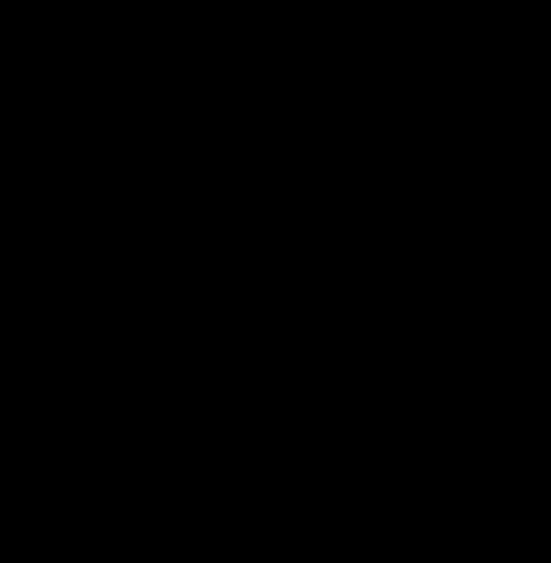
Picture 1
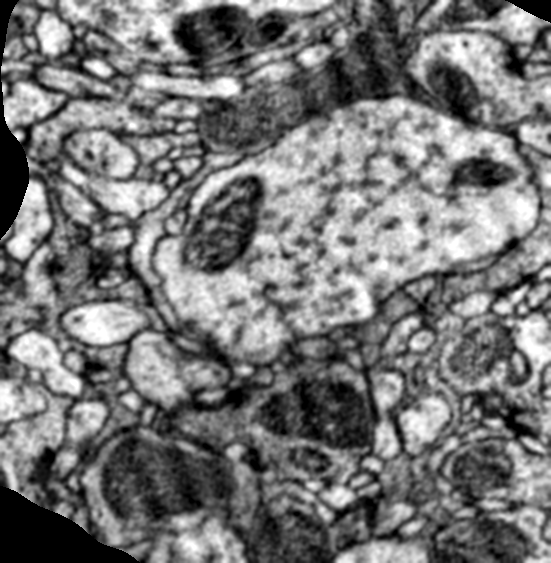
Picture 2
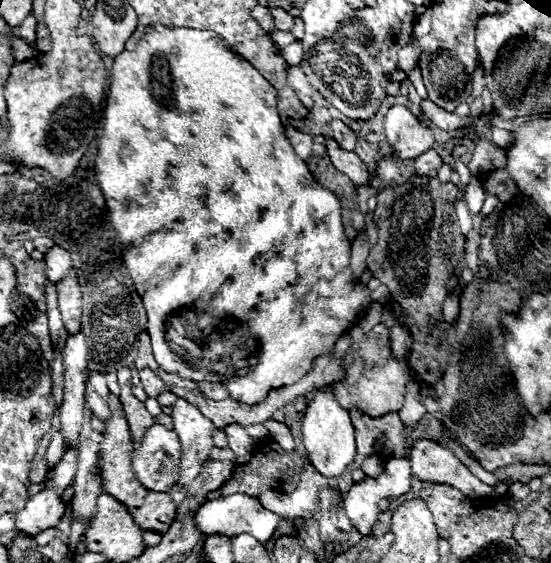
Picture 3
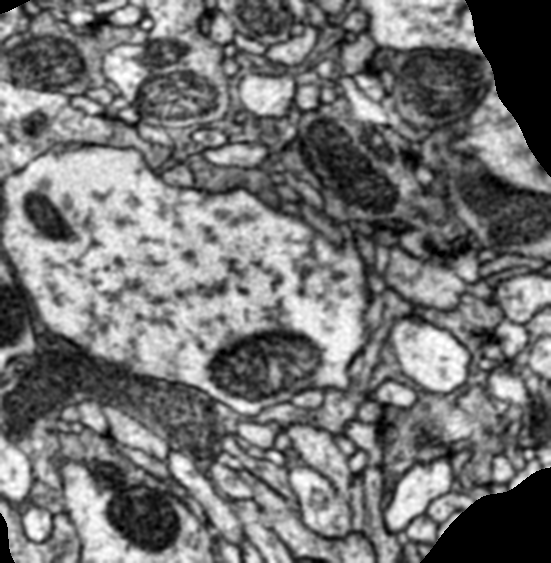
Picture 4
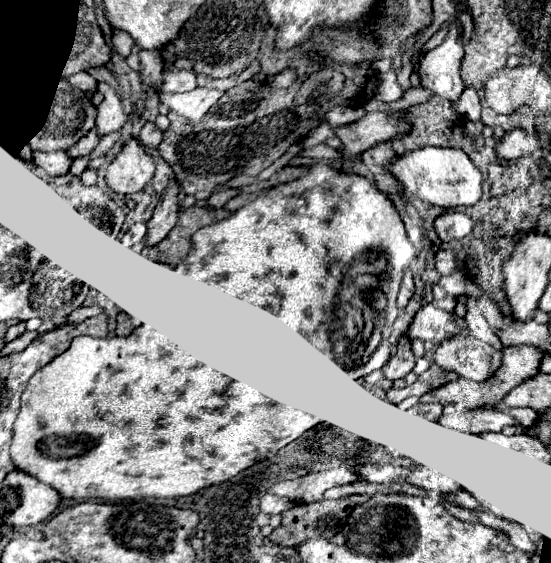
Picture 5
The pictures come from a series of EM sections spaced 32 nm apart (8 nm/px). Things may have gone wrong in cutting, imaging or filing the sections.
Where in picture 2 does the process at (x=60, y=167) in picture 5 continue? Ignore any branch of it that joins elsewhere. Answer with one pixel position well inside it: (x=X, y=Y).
(x=494, y=421)

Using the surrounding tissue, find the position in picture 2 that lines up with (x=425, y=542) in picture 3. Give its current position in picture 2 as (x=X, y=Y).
(x=1, y=409)

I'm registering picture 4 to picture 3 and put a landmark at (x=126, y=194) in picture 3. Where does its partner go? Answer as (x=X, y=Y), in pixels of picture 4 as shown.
(x=85, y=327)

